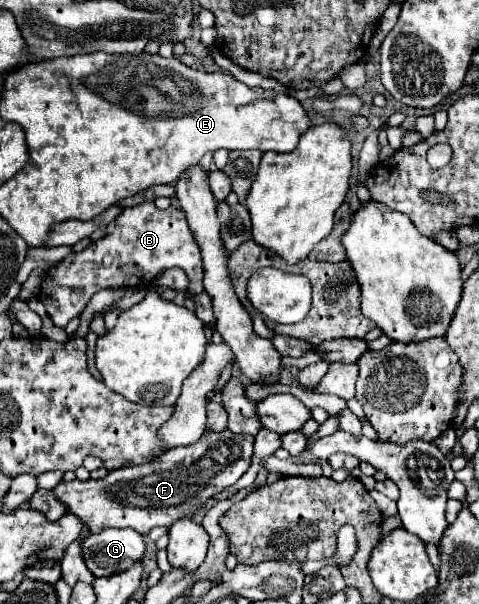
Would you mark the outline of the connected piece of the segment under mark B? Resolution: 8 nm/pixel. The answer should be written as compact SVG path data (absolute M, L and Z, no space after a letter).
M152 201L126 207L114 221L114 229L98 241L92 241L84 251L70 253L58 265L46 271L40 283L40 301L44 303L50 319L56 327L66 327L70 319L78 317L92 295L100 289L144 289L152 285L158 273L170 267L180 267L188 275L188 293L202 293L202 255L200 247L190 231L184 211L170 205L168 209L158 209Z

